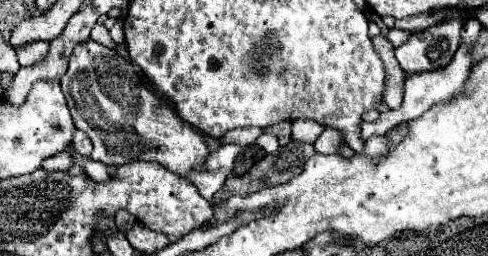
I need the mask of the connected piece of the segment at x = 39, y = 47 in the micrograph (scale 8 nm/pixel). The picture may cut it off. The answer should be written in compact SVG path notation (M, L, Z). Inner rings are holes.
M32 41L30 45L22 45L22 49L16 49L18 61L22 67L30 67L38 61L42 61L48 53L48 43L46 41Z

